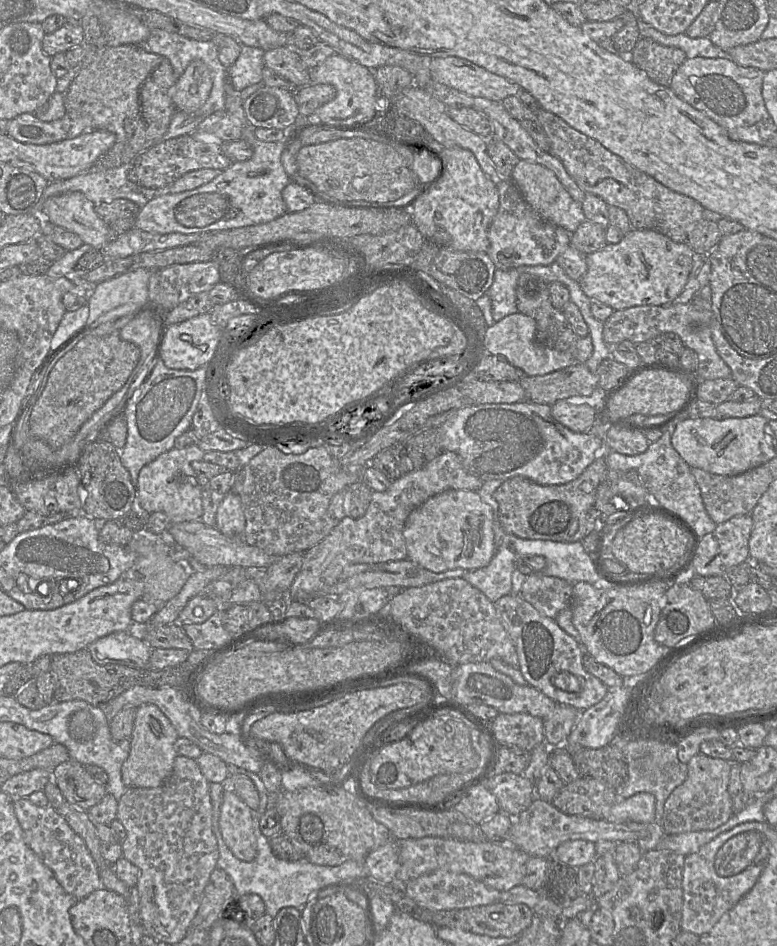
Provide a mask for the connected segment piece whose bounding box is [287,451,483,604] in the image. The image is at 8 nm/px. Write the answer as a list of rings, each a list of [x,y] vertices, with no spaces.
[[[443,451],[422,469],[413,470],[393,480],[386,491],[373,491],[370,504],[362,517],[339,520],[323,540],[304,552],[302,567],[287,597],[307,604],[317,596],[320,589],[340,579],[346,566],[408,559],[403,529],[409,514],[432,496],[444,491],[478,491],[482,485],[483,481],[464,468],[456,453]]]

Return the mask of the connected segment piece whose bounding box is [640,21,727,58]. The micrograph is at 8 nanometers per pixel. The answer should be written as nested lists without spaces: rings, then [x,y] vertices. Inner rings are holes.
[[[640,21],[641,37],[648,37],[659,44],[676,47],[683,50],[687,58],[720,58],[727,57],[715,46],[708,37],[690,38],[685,33],[677,35],[666,35],[650,25],[642,24]]]

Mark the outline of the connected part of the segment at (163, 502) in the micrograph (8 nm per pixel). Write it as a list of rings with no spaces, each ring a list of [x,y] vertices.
[[[198,446],[172,448],[143,466],[136,484],[136,497],[139,499],[141,508],[149,514],[164,512],[172,524],[201,521],[202,483],[191,464],[193,461],[202,461],[204,453]]]

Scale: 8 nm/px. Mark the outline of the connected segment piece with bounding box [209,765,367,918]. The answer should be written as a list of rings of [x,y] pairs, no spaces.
[[[228,765],[228,776],[234,774],[243,774],[247,776],[255,785],[259,795],[259,806],[257,810],[253,811],[253,829],[257,843],[257,855],[251,862],[245,862],[237,859],[230,849],[225,845],[220,828],[220,808],[222,804],[223,793],[226,788],[223,783],[210,783],[209,794],[212,806],[212,831],[216,837],[219,857],[217,860],[217,867],[224,870],[231,878],[237,897],[257,894],[264,901],[266,913],[274,918],[278,912],[285,907],[303,908],[311,896],[319,891],[321,888],[326,887],[330,883],[340,880],[356,880],[365,877],[365,860],[346,861],[338,866],[321,866],[308,861],[305,857],[298,861],[285,861],[277,858],[270,847],[270,839],[265,837],[259,827],[261,816],[267,810],[268,792],[258,774],[239,768],[234,765]]]

